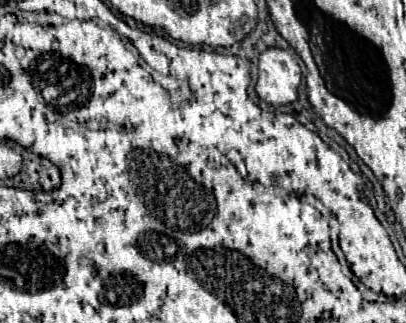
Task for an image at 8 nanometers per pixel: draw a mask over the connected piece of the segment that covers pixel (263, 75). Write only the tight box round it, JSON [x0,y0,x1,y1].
[256,48,302,106]

